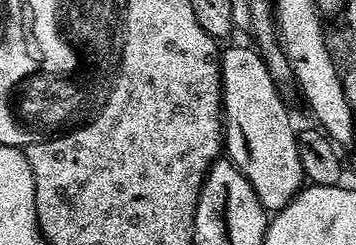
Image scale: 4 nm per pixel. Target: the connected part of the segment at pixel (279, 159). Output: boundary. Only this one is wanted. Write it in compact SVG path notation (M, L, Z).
M254 47L222 49L219 69L223 72L223 146L226 159L232 160L245 174L249 186L257 194L263 208L276 212L284 208L302 188L304 174L298 156L297 132L291 124L289 112L279 96L279 88Z

